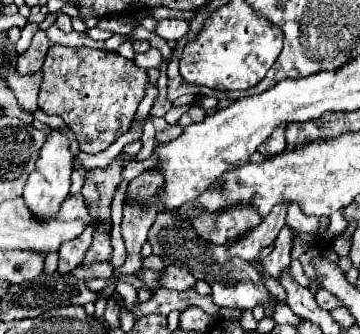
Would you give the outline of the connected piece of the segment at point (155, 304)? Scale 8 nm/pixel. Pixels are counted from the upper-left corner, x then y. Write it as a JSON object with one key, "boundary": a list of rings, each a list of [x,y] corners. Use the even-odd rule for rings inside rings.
{"boundary":[[[158,289],[156,295],[150,299],[150,301],[144,301],[144,303],[136,303],[130,313],[134,313],[134,317],[146,317],[146,315],[152,315],[152,313],[162,313],[162,315],[168,315],[172,313],[174,309],[178,311],[184,311],[188,309],[190,305],[196,305],[200,309],[204,309],[208,315],[218,315],[218,307],[212,303],[210,297],[204,297],[204,295],[198,295],[194,289],[190,291],[182,291],[182,293],[176,293],[176,291],[168,291],[168,289]]]}

